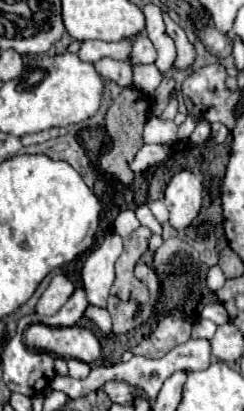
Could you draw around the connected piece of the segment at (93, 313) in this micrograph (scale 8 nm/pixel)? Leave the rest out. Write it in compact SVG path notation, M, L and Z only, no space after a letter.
M87 305L87 309L85 309L85 313L83 313L83 315L85 315L89 321L93 321L93 323L103 331L103 335L113 337L113 333L111 333L111 315L109 315L109 311L107 311L107 309Z

